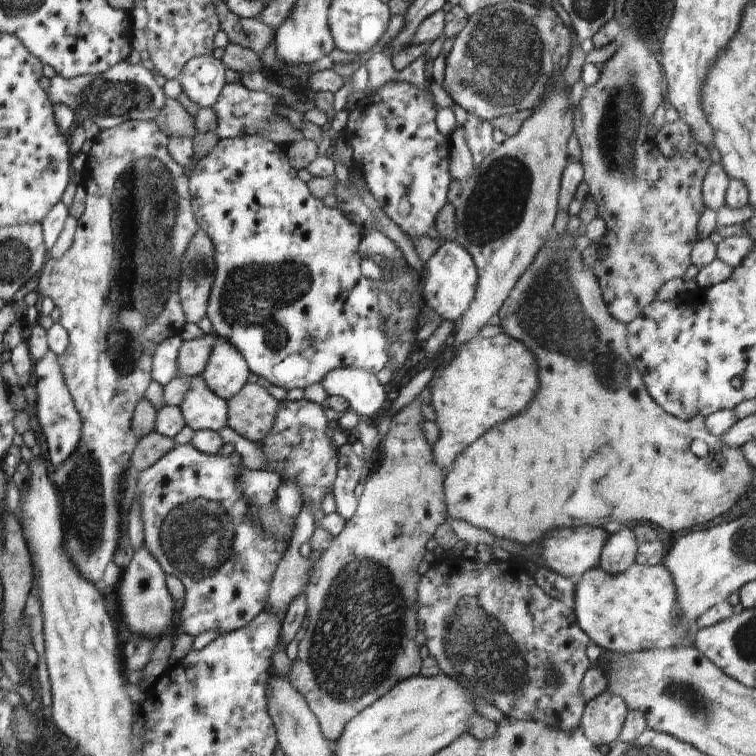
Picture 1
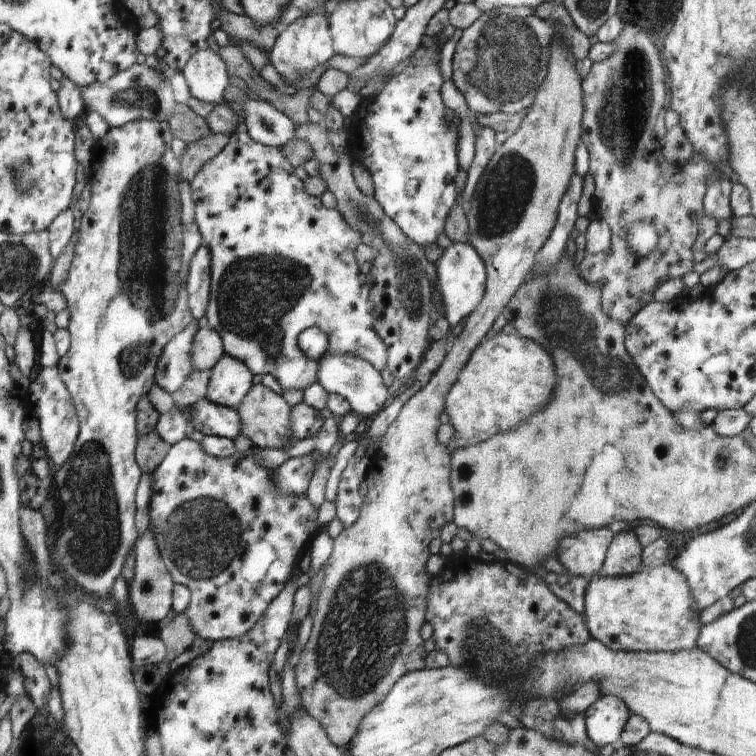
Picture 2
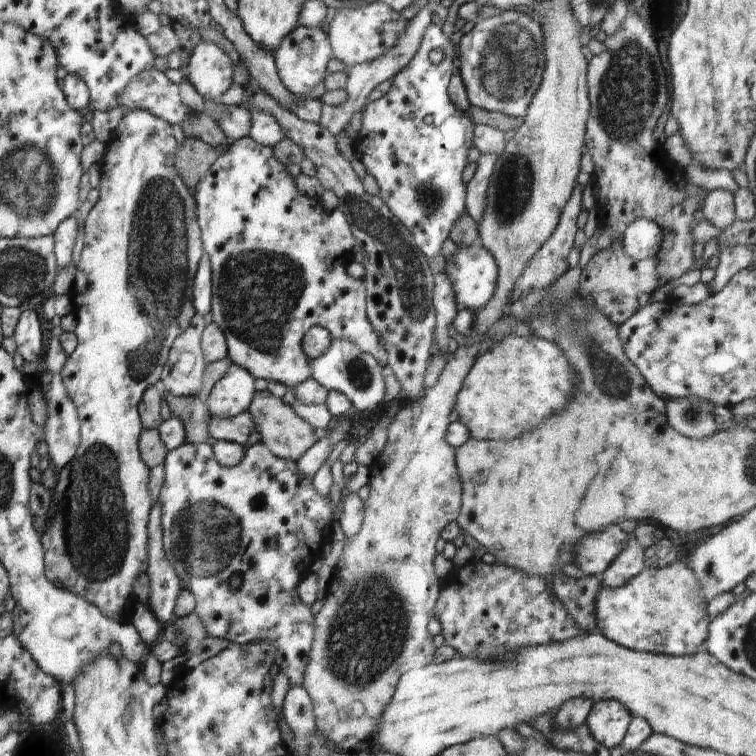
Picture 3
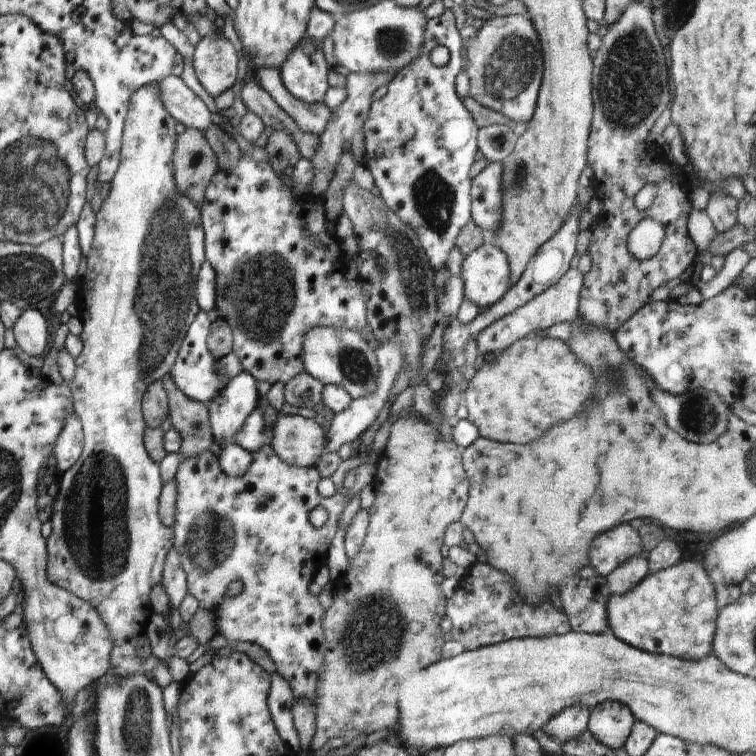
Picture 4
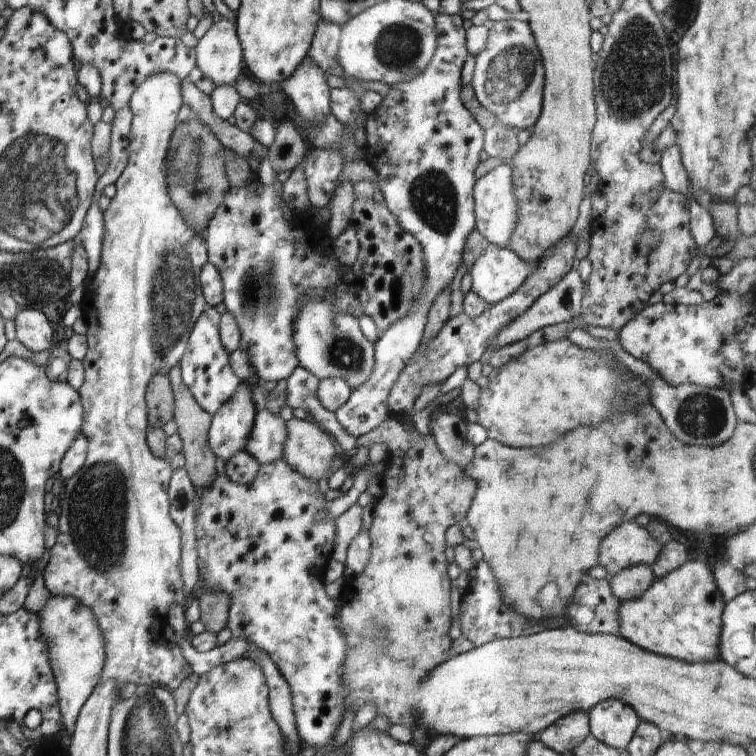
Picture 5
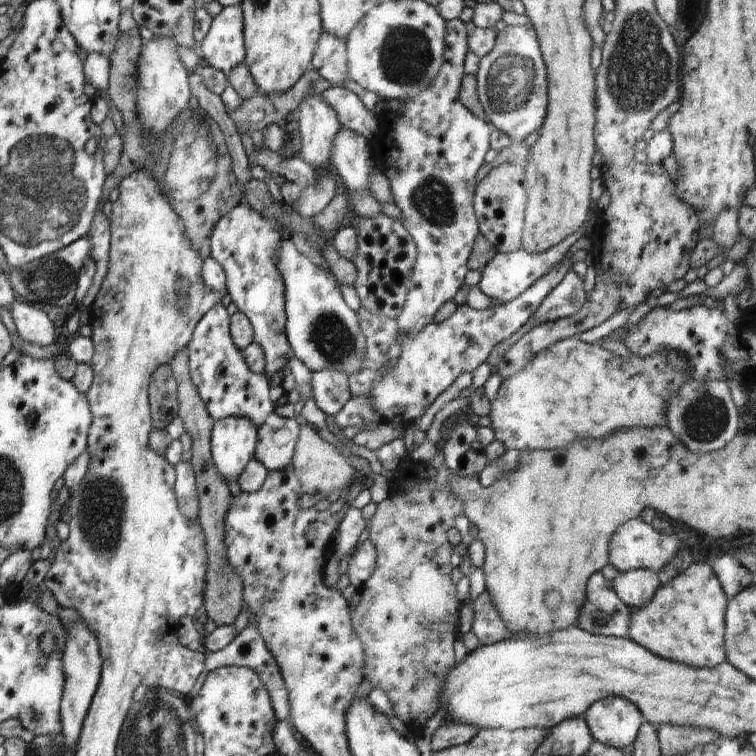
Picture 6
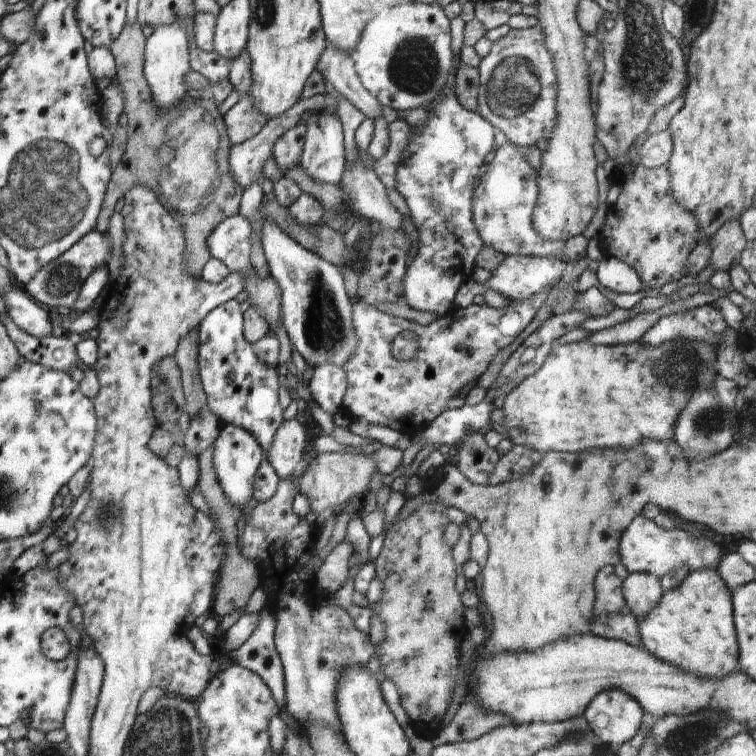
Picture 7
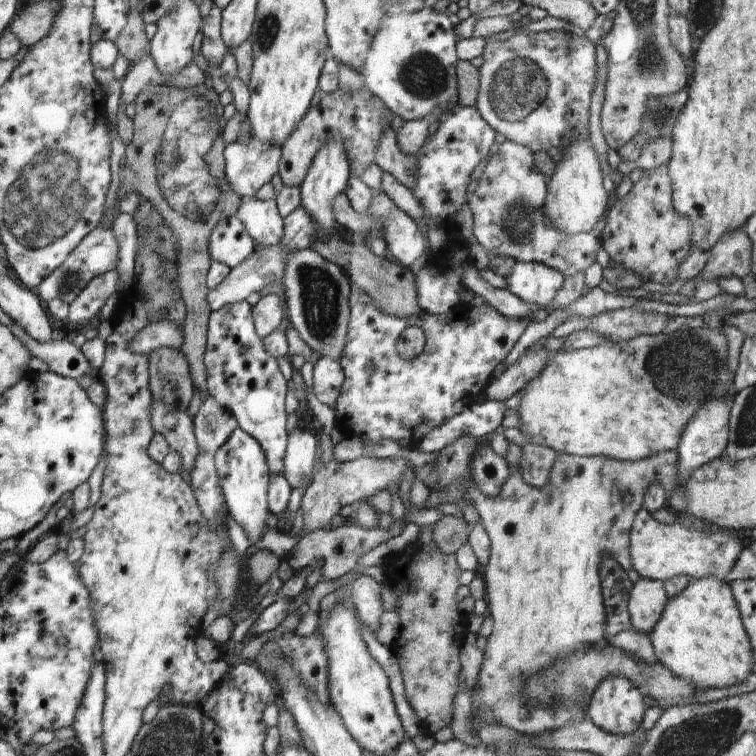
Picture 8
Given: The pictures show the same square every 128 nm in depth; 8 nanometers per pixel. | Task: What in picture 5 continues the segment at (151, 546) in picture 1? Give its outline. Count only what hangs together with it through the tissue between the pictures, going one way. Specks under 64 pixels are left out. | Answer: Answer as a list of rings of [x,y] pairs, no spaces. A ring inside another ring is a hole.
[[[284,459],[276,460],[276,462],[270,462],[270,464],[260,465],[260,470],[256,474],[256,477],[250,484],[244,486],[235,484],[232,480],[226,476],[214,476],[210,488],[202,488],[202,494],[200,490],[197,490],[198,496],[196,496],[196,542],[198,542],[198,566],[200,566],[200,580],[204,590],[218,590],[218,592],[224,592],[230,596],[230,614],[228,614],[228,624],[225,628],[232,630],[233,638],[242,638],[243,640],[250,640],[252,644],[256,644],[258,648],[262,648],[276,667],[282,674],[282,677],[286,680],[286,683],[290,686],[292,694],[293,712],[295,714],[296,730],[301,738],[303,744],[311,747],[316,747],[317,750],[321,748],[332,748],[329,744],[337,734],[336,730],[343,720],[343,714],[346,710],[344,702],[344,687],[341,681],[342,667],[344,659],[347,657],[346,641],[339,627],[339,607],[337,602],[330,600],[325,592],[324,573],[326,572],[326,566],[332,557],[332,549],[334,548],[336,538],[336,527],[334,519],[338,518],[341,514],[344,514],[348,508],[357,503],[358,496],[362,492],[366,491],[368,484],[372,478],[376,478],[382,475],[382,471],[385,469],[384,463],[371,464],[368,463],[363,467],[360,467],[354,473],[354,482],[352,487],[342,494],[340,497],[327,501],[324,498],[324,494],[320,493],[318,489],[318,482],[314,479],[306,478],[304,475],[300,475],[295,472]],[[320,510],[326,510],[331,520],[324,522],[314,522],[314,515]]]

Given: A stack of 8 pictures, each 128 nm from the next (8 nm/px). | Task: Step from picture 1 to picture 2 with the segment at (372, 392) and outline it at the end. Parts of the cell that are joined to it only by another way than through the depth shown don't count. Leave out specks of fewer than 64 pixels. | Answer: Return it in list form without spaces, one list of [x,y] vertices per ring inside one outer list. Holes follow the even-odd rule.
[[[340,353],[326,354],[319,360],[317,381],[327,393],[336,393],[344,397],[350,403],[351,410],[362,416],[378,414],[384,408],[386,398],[393,392],[384,385],[380,373],[372,366],[372,363]]]

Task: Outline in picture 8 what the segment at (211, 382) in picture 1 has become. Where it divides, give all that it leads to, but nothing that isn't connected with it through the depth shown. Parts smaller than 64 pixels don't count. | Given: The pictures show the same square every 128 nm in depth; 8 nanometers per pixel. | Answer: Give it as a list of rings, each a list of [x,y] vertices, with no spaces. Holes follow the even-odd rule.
[[[236,427],[228,440],[216,450],[214,458],[226,510],[242,526],[253,544],[260,541],[271,526],[271,514],[267,503],[271,472],[260,443],[240,427]]]

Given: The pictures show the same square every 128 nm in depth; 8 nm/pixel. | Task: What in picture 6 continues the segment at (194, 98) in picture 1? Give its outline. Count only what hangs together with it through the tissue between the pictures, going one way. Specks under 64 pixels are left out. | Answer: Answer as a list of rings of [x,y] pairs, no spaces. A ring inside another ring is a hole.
[[[241,4],[222,8],[222,12],[213,19],[200,50],[210,67],[225,75],[245,60],[244,12]]]

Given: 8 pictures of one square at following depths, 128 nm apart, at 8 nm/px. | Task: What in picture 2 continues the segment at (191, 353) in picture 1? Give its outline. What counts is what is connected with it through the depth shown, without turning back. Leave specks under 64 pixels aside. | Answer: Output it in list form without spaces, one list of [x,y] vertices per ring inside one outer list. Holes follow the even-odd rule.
[[[212,327],[196,331],[191,348],[193,370],[210,371],[224,353],[222,339]]]

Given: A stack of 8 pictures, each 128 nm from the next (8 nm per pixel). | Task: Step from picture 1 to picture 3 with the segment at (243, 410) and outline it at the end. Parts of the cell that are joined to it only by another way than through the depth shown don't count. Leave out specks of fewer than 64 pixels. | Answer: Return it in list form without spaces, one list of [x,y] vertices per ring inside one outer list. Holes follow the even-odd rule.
[[[268,389],[254,393],[254,398],[247,411],[254,421],[255,430],[260,433],[260,442],[264,443],[268,450],[278,458],[296,462],[317,441],[313,426],[302,420],[289,404],[274,397]]]

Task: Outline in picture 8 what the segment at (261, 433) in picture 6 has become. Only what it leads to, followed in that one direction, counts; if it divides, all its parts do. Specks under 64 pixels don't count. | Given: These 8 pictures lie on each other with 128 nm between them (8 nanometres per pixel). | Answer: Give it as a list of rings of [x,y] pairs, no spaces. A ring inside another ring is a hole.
[[[302,427],[287,434],[287,445],[283,456],[283,475],[292,489],[310,482],[315,473],[314,456],[318,441]]]

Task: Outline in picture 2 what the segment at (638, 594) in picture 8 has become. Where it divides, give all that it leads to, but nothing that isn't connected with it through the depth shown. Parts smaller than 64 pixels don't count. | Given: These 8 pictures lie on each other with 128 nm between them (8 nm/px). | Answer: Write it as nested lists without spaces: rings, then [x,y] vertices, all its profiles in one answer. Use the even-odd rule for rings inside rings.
[[[634,530],[615,534],[608,545],[600,575],[605,577],[623,577],[640,570],[643,546],[639,543]]]

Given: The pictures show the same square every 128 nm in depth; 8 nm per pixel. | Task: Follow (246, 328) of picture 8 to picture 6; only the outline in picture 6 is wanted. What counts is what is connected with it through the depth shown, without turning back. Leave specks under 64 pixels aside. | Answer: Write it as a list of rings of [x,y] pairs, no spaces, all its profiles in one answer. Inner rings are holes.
[[[220,302],[216,304],[196,324],[190,343],[187,345],[190,378],[206,406],[211,418],[216,420],[236,416],[248,418],[256,428],[274,414],[277,406],[270,399],[270,380],[264,372],[252,372],[242,358],[242,350],[234,346],[230,334],[230,318],[227,308]]]

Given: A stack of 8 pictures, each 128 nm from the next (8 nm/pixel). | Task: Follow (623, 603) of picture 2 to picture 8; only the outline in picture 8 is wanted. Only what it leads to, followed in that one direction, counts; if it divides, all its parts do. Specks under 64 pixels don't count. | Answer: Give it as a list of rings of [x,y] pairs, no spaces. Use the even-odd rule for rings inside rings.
[[[703,576],[692,580],[680,594],[669,599],[648,636],[658,662],[667,666],[676,676],[692,683],[698,690],[740,684],[752,673],[753,652],[741,619],[739,605],[736,604],[728,581],[721,581],[715,576]]]

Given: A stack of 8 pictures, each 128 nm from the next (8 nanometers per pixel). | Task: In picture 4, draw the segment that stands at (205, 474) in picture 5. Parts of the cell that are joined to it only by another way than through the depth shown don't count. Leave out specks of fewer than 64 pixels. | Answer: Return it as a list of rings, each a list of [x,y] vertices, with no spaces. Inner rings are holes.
[[[165,374],[161,381],[169,402],[169,417],[172,426],[180,433],[180,456],[188,458],[204,452],[212,444],[213,432],[208,424],[209,408],[206,404],[193,401],[176,388],[171,374]]]

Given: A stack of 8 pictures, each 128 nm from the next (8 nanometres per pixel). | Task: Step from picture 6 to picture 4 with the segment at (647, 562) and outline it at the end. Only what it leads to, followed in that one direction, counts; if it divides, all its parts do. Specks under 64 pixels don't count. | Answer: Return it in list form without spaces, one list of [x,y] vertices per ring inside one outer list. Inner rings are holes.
[[[624,523],[596,535],[589,546],[589,565],[596,574],[607,577],[628,558],[643,554],[639,532]]]

